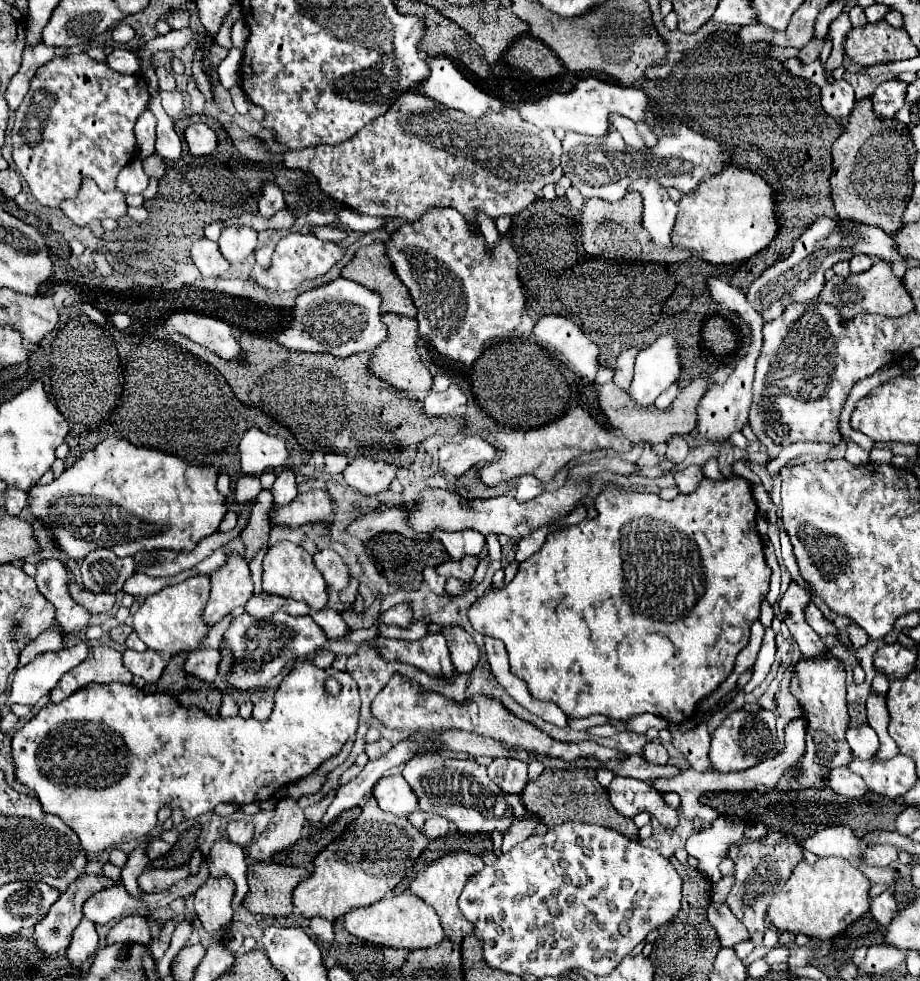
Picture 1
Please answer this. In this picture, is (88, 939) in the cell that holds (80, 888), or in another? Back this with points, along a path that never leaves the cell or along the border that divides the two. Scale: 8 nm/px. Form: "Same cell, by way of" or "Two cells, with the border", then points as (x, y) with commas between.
Two cells, with the border (66, 951), (68, 949), (68, 946), (70, 945), (70, 942), (72, 941), (74, 930), (76, 930), (78, 924), (80, 924), (83, 918)

